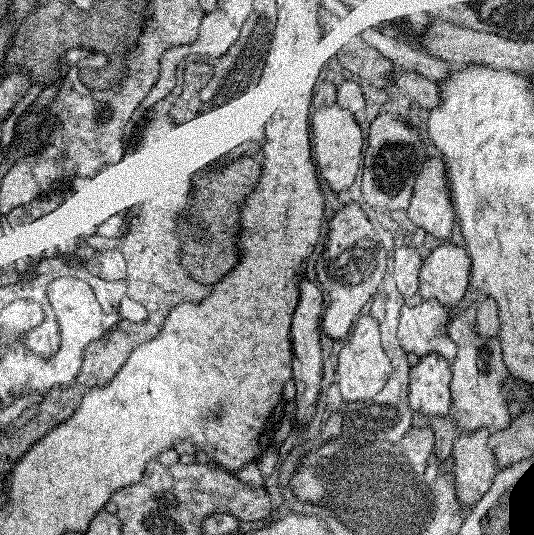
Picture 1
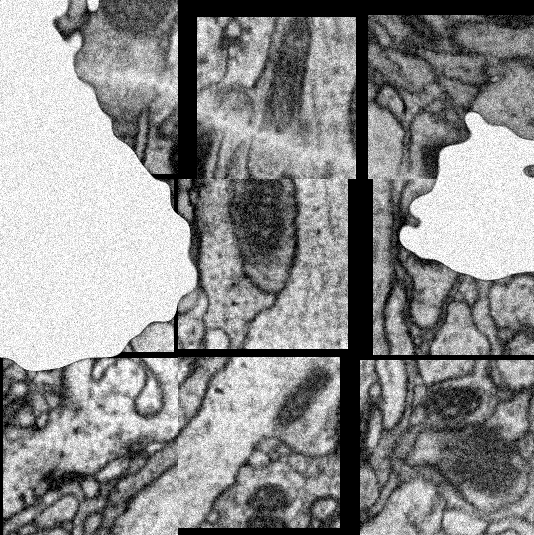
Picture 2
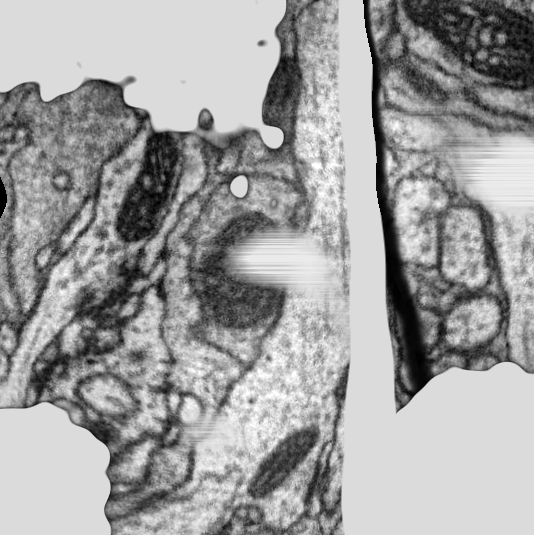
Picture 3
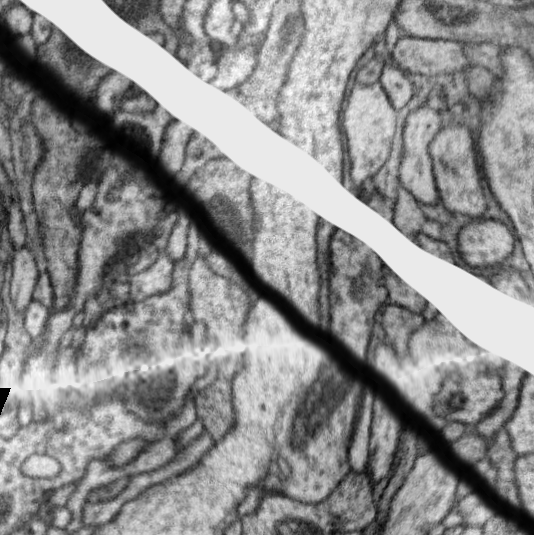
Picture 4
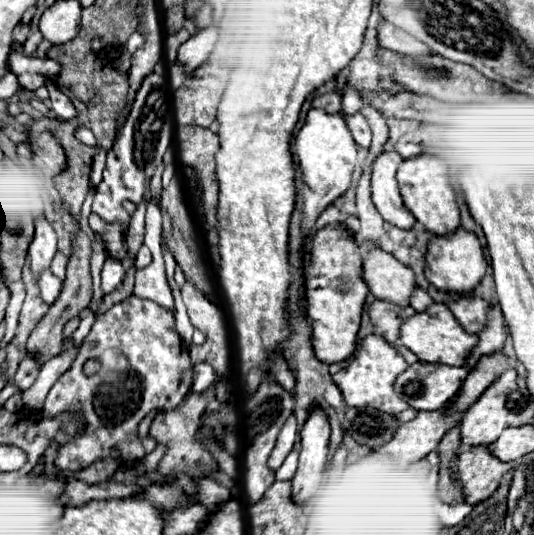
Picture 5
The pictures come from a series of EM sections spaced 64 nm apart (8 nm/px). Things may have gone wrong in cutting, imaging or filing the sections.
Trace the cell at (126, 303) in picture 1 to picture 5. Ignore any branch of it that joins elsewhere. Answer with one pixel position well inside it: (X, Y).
(204, 375)

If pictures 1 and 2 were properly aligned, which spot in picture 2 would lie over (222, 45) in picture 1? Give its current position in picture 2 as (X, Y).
(252, 72)

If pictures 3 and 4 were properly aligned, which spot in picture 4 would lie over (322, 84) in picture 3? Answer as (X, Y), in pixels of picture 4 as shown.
(329, 28)

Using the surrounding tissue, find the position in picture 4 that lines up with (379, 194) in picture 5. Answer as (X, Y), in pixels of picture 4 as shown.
(411, 171)

